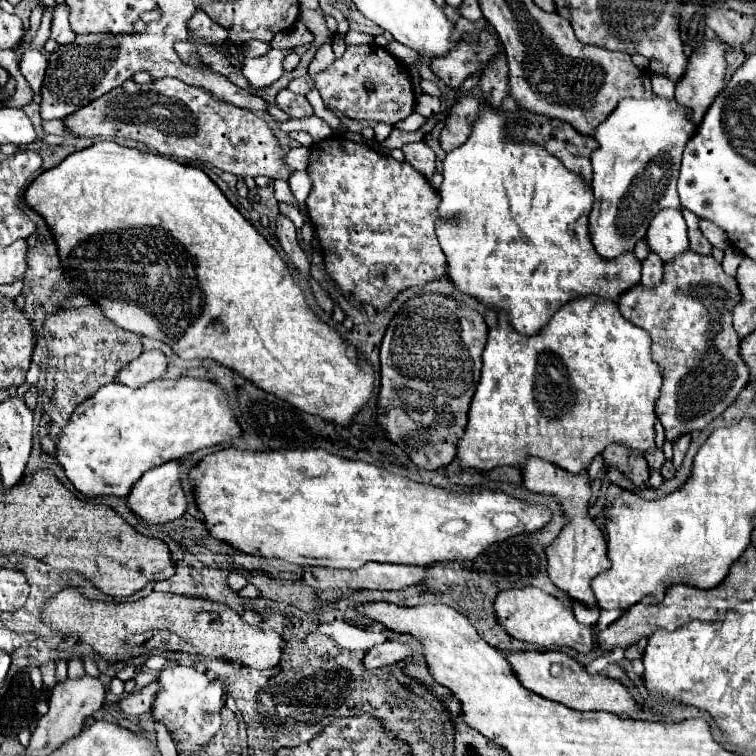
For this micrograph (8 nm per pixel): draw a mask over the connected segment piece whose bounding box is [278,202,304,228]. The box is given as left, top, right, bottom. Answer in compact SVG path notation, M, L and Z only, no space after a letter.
M280 202L280 204L278 204L278 208L280 208L280 214L282 214L282 216L286 216L286 218L290 218L290 220L294 222L294 226L296 226L296 228L302 228L302 224L304 224L304 216L300 214L300 210L298 210L294 204Z

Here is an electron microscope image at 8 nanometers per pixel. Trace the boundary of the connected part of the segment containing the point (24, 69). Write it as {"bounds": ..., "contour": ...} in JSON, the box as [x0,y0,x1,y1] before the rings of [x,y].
{"bounds":[20,50,48,94],"contour":[[[28,50],[28,52],[24,52],[24,56],[20,60],[20,72],[30,82],[30,86],[34,88],[36,94],[40,94],[46,66],[48,66],[46,54],[40,50]]]}

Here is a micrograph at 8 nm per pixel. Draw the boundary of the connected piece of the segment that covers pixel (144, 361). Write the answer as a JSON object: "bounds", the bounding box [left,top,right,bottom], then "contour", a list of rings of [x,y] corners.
{"bounds":[116,350,168,388],"contour":[[[146,350],[146,352],[142,352],[140,358],[132,360],[130,364],[126,364],[118,372],[116,382],[138,388],[138,386],[142,386],[142,384],[146,384],[150,380],[162,378],[166,368],[168,368],[168,358],[166,358],[166,354],[162,350]]]}

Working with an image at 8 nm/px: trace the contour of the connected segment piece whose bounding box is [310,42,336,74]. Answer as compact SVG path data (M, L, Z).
M326 42L326 44L322 44L320 46L320 50L316 52L316 56L314 56L314 66L310 66L312 70L310 70L310 74L318 74L318 72L322 72L324 68L328 68L332 62L334 62L334 50L332 50L332 44L330 42Z

